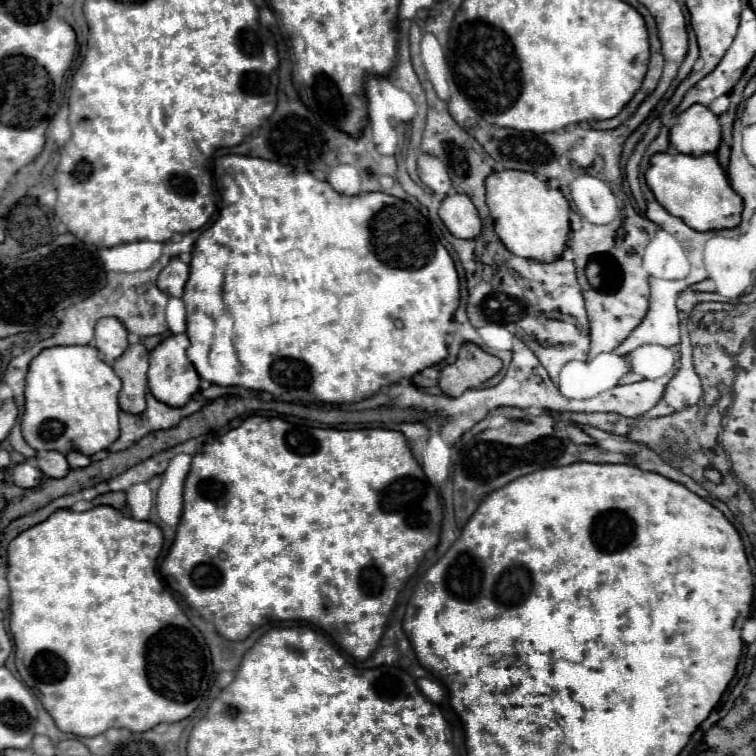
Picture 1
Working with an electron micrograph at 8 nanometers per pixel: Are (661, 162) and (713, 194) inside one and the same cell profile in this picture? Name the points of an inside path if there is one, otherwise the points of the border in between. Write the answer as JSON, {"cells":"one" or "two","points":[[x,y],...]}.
{"cells":"one","points":[[692,172]]}

